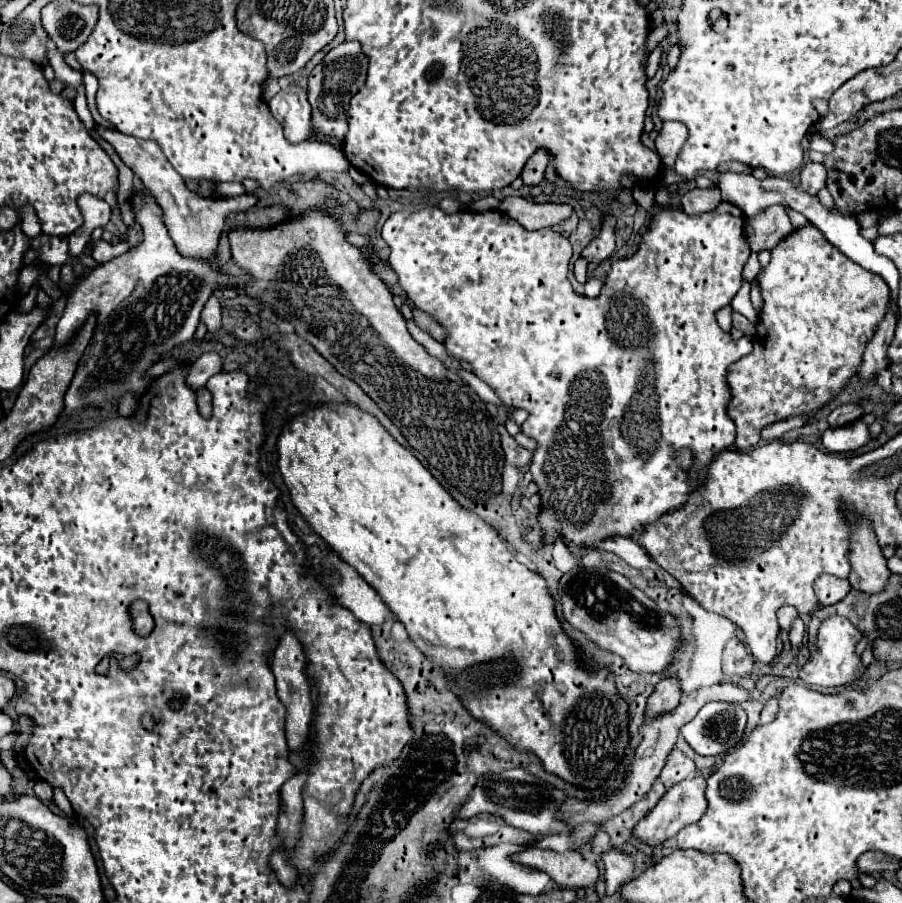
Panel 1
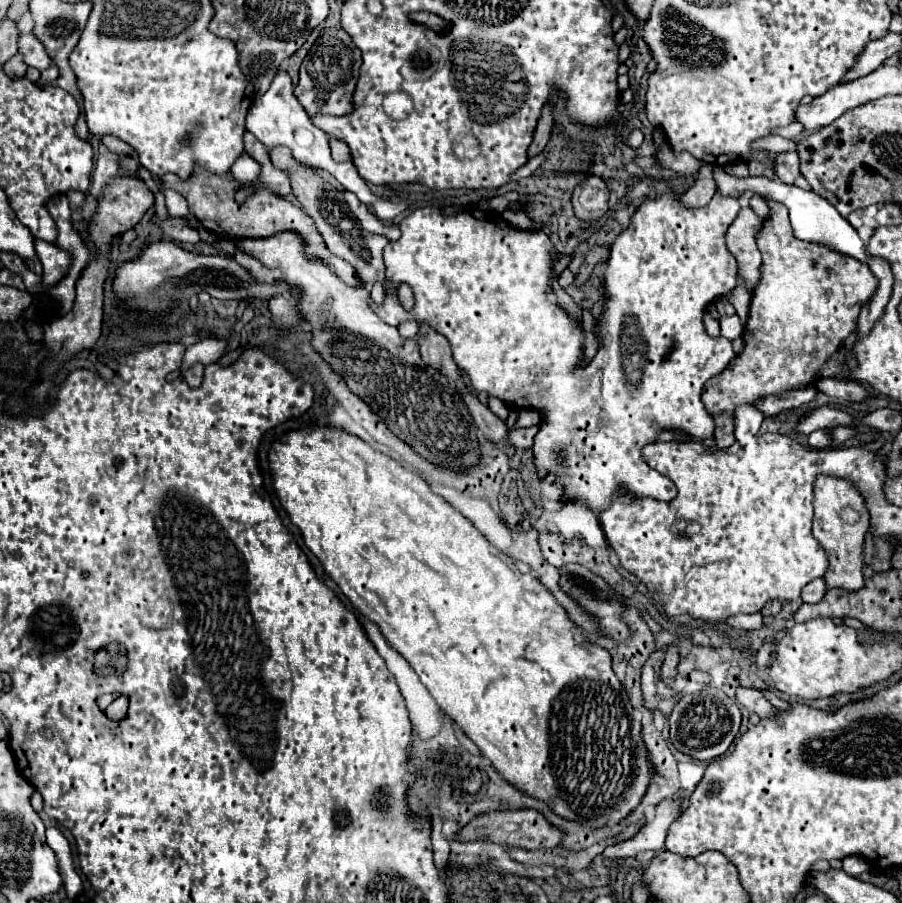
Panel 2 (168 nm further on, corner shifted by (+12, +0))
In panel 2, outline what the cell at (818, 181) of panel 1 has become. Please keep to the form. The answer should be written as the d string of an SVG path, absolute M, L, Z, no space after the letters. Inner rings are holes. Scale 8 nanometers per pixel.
M780 152L780 154L776 154L776 158L772 162L772 170L782 182L794 184L796 176L800 174L798 154L796 152Z

